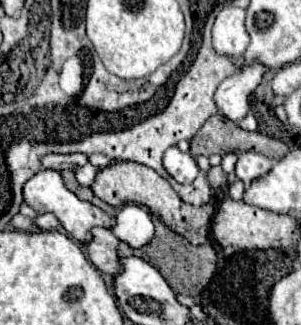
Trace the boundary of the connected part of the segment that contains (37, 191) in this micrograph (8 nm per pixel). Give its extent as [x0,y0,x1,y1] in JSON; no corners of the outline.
[24,169,114,243]

